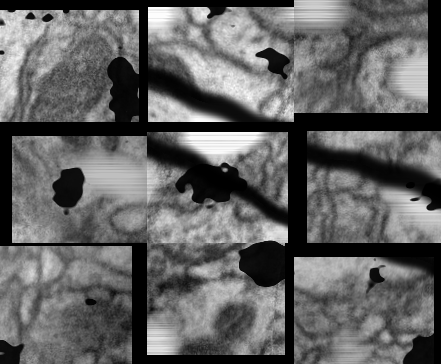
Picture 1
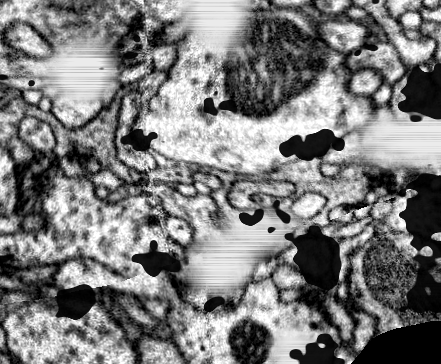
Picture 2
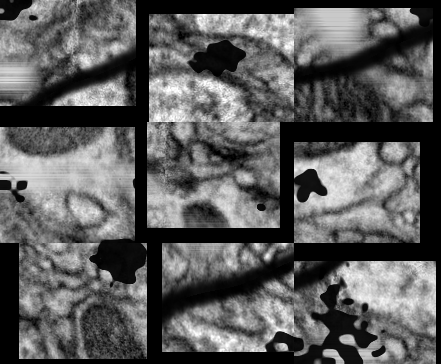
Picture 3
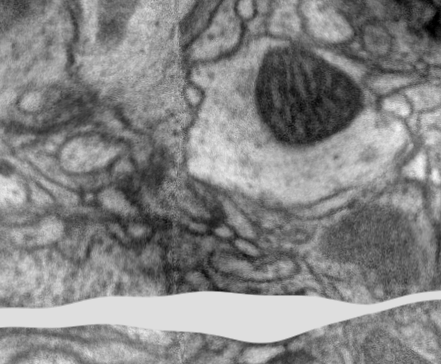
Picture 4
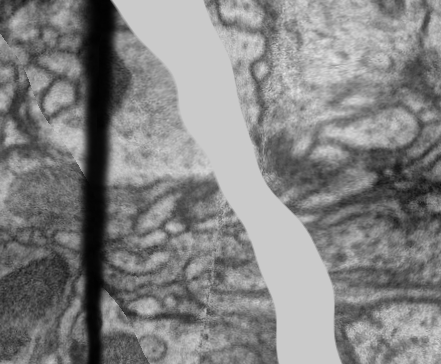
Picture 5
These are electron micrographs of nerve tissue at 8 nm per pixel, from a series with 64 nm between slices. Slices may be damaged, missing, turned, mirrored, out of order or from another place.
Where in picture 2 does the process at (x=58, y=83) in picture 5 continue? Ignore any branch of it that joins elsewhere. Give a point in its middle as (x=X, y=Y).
(x=363, y=84)

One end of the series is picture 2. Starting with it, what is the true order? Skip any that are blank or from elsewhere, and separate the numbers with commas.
2, 3, 1, 4, 5

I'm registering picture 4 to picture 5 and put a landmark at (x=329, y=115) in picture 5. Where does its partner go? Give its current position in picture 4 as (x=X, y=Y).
(x=126, y=135)

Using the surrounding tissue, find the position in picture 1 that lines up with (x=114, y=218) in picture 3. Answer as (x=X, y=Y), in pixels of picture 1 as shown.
(x=104, y=220)

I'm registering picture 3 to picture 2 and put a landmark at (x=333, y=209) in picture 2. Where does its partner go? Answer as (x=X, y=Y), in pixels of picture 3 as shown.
(x=88, y=249)

